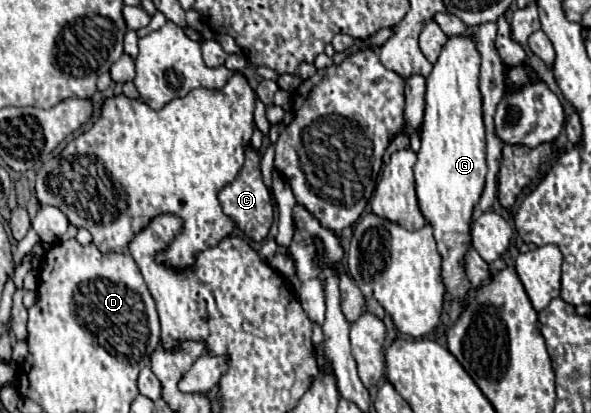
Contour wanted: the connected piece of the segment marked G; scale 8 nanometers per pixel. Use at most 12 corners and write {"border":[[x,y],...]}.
{"border":[[451,36],[427,76],[419,208],[449,298],[485,184],[481,54]]}

